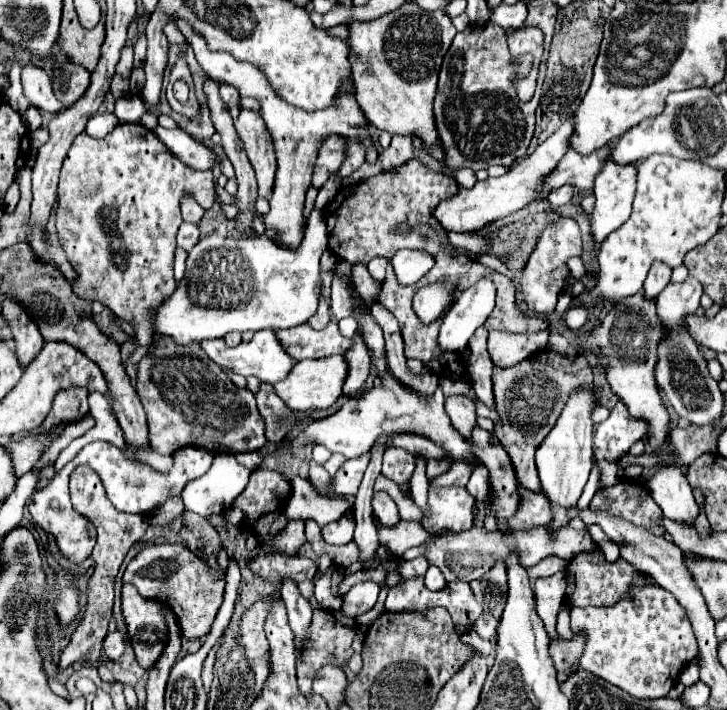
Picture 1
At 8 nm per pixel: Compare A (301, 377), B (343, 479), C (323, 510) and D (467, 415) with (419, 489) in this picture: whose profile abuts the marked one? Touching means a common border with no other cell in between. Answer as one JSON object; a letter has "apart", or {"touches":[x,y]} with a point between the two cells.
{"A":"apart","B":"apart","C":"apart","D":"apart"}

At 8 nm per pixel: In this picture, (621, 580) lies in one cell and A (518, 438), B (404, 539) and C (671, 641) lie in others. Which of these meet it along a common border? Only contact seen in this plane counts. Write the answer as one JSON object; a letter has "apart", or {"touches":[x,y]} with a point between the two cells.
{"A":"apart","B":"apart","C":{"touches":[619,600]}}

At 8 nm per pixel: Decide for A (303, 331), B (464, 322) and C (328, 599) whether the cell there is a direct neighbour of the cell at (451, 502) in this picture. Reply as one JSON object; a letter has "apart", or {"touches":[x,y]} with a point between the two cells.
{"A":"apart","B":"apart","C":"apart"}

